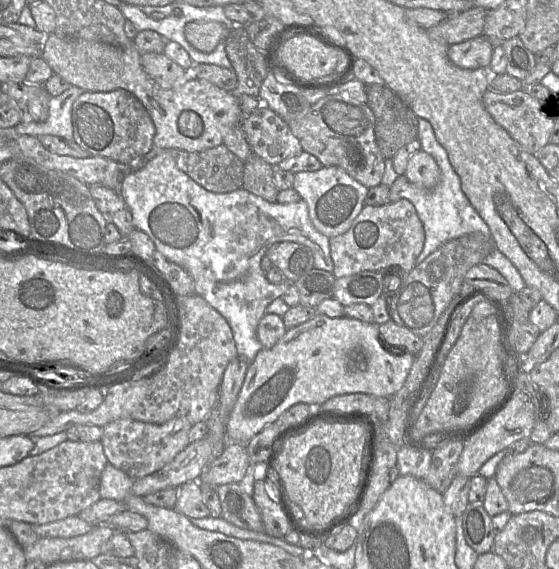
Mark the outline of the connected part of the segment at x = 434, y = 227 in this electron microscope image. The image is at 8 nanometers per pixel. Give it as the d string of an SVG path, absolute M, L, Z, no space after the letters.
M419 118L417 139L421 143L421 150L430 154L438 164L440 168L440 180L433 189L424 189L409 183L407 188L403 190L402 199L407 199L413 204L425 231L424 246L416 259L416 265L420 264L437 248L449 240L473 232L480 232L486 236L491 236L488 225L463 193L460 178L450 164L447 151L437 141L433 127L427 120Z

